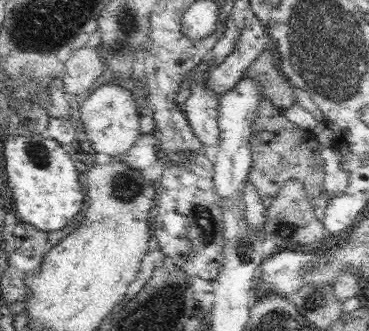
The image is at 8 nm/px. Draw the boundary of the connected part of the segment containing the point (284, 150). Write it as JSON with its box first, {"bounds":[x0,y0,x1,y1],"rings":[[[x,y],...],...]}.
{"bounds":[247,97,325,209],"rings":[[[262,97],[257,105],[249,148],[252,154],[252,167],[247,179],[253,183],[265,209],[270,207],[272,199],[288,180],[301,181],[309,200],[322,193],[325,166],[324,159],[320,156],[322,145],[311,131],[300,129],[292,123],[285,116],[281,106],[268,97]]]}

